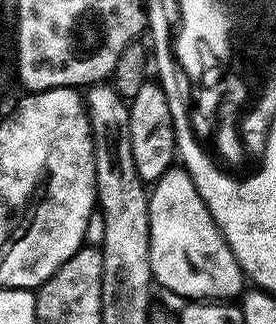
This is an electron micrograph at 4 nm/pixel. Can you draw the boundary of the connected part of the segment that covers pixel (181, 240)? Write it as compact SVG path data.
M172 167L160 175L150 190L147 210L151 232L151 275L158 284L160 281L169 292L187 297L183 299L214 299L219 303L235 299L235 296L238 298L244 292L242 268L186 168Z

